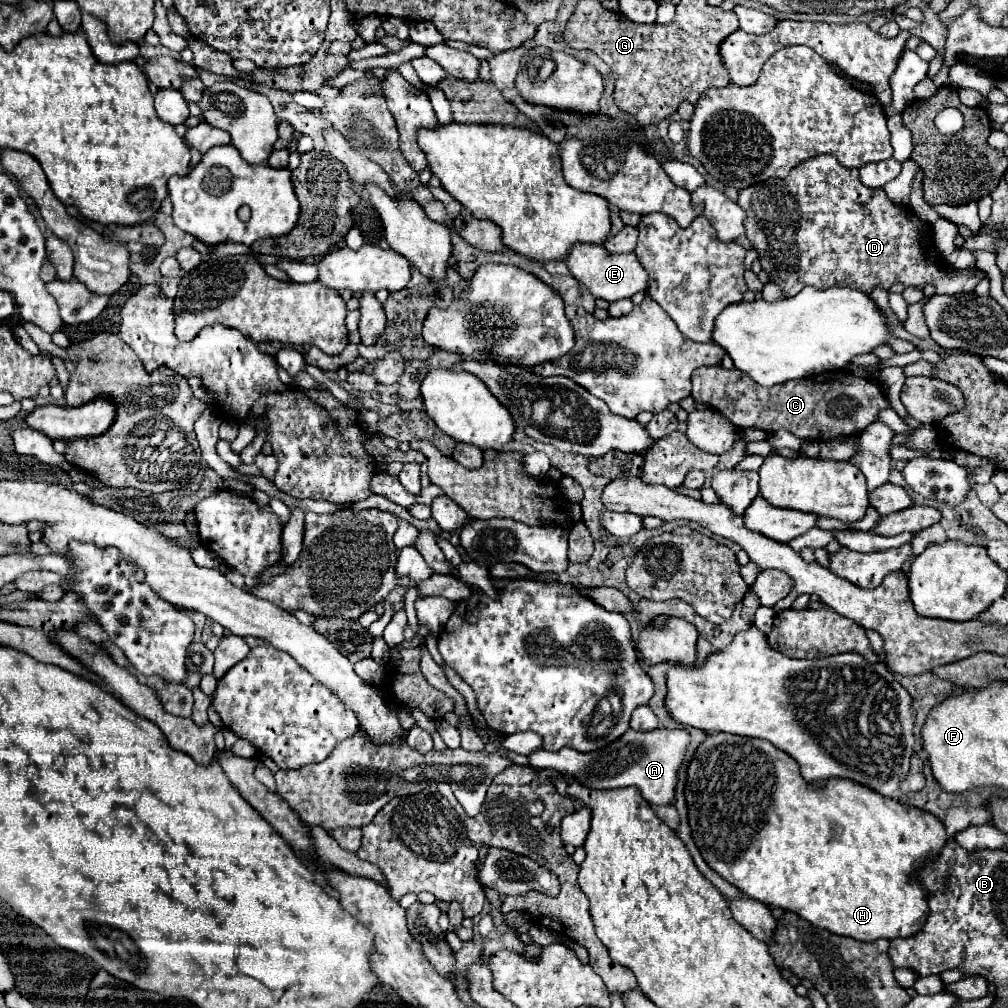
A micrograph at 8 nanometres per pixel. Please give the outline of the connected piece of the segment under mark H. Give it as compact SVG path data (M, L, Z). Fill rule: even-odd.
M710 734L696 748L686 768L684 798L692 838L702 858L744 896L792 910L814 926L860 942L906 938L922 930L916 922L928 914L928 896L910 876L916 860L932 860L946 842L944 824L930 812L884 798L854 780L808 784L786 752L768 740L736 734ZM736 860L748 864L748 872L740 878L730 872Z

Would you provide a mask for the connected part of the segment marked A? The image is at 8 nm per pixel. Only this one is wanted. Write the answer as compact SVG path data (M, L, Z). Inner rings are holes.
M656 728L652 732L634 732L628 730L624 736L604 746L602 750L594 750L582 754L572 748L562 748L560 752L540 750L532 756L536 768L554 768L558 772L576 778L582 786L588 788L624 788L636 786L642 798L650 804L672 804L674 788L678 782L678 770L684 766L684 752L690 742L690 734L686 730L666 730Z

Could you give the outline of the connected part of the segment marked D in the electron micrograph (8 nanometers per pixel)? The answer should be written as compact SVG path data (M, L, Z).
M816 156L798 164L784 180L770 178L740 190L738 204L746 212L746 236L758 252L762 270L770 276L770 282L778 284L786 292L786 296L796 296L804 286L814 286L820 290L848 286L870 296L876 286L890 290L896 282L916 288L934 284L938 294L956 294L972 292L980 278L984 278L982 274L970 276L968 270L962 270L952 278L946 276L944 262L930 258L924 246L924 240L932 240L928 234L930 226L906 206L896 206L890 202L882 188L864 186L858 180L858 170L844 168L834 156Z

